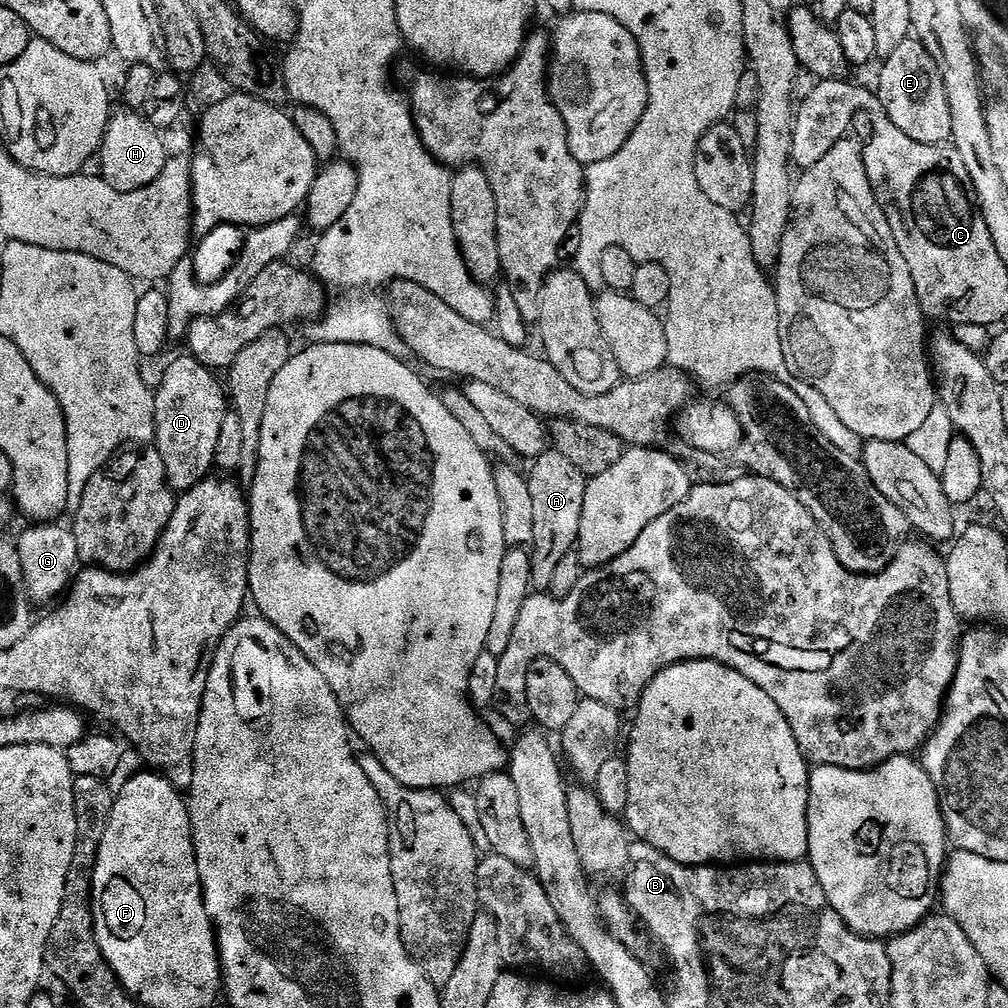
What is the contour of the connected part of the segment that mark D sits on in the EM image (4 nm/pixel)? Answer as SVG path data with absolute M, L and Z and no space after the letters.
M183 354L164 372L160 385L155 385L156 397L156 439L154 446L162 454L166 465L166 478L173 490L187 490L209 479L216 463L218 433L222 430L222 418L230 411L230 400L223 383L216 381L217 373L198 362L191 354Z

